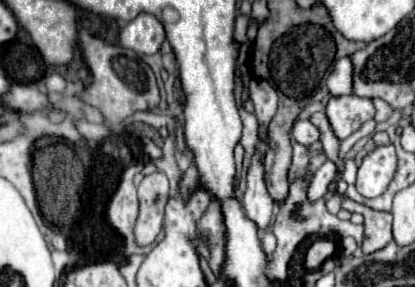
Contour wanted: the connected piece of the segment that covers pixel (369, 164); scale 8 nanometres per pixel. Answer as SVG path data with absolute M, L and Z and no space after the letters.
M394 144L376 146L362 158L356 178L356 190L366 198L376 198L386 192L396 172L397 158Z

